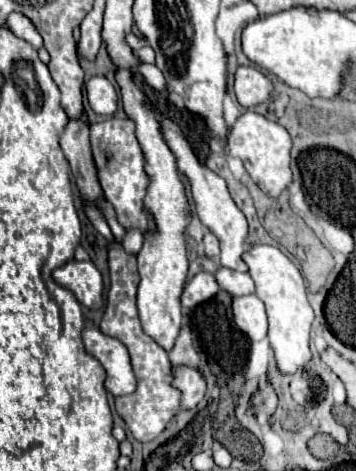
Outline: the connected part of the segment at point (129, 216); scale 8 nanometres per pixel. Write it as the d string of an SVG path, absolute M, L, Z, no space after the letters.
M110 117L102 123L96 123L90 127L90 139L92 139L92 151L94 151L94 159L96 159L96 167L98 167L100 185L104 189L106 199L110 201L110 205L116 211L118 223L126 231L138 229L142 235L154 233L156 231L154 217L152 217L152 213L148 213L144 209L144 195L148 189L148 175L144 171L144 153L136 139L132 119Z

